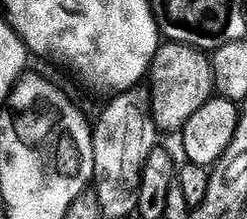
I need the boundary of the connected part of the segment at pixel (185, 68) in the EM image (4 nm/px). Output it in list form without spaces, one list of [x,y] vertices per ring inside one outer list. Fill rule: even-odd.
[[[167,41],[161,43],[161,47],[155,52],[152,62],[150,64],[150,82],[152,84],[152,106],[150,102],[150,116],[153,120],[153,123],[156,125],[159,131],[164,132],[164,130],[176,130],[179,131],[189,118],[191,118],[197,110],[199,110],[202,105],[204,105],[208,100],[213,97],[214,92],[212,88],[214,86],[214,80],[212,78],[212,68],[210,62],[207,58],[209,56],[207,53],[204,53],[201,49],[192,48],[186,44],[177,44],[176,41]]]

